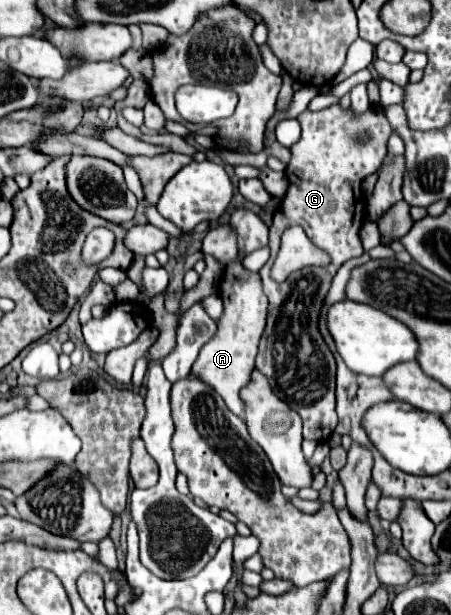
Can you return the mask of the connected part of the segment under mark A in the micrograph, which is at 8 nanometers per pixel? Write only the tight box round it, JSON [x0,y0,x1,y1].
[192,256,268,416]

